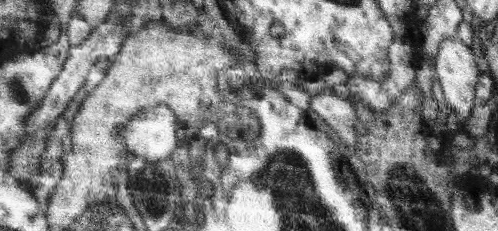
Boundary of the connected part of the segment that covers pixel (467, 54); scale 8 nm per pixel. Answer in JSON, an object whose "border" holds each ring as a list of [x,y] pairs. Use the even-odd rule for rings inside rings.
{"border":[[[456,37],[440,43],[436,54],[436,77],[446,103],[454,108],[453,114],[460,124],[470,118],[474,106],[474,88],[478,88],[480,72],[472,50]]]}

